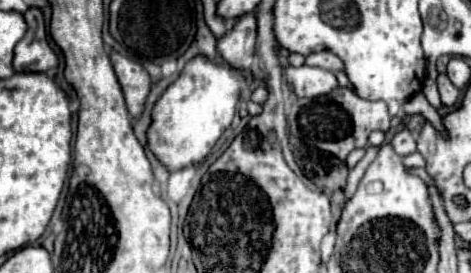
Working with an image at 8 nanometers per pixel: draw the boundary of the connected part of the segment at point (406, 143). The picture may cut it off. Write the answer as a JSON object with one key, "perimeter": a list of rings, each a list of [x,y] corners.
{"perimeter":[[[408,129],[398,131],[398,133],[392,137],[390,145],[394,147],[394,151],[396,151],[398,155],[410,155],[410,153],[416,151],[416,139],[414,139],[414,135],[412,135]]]}

